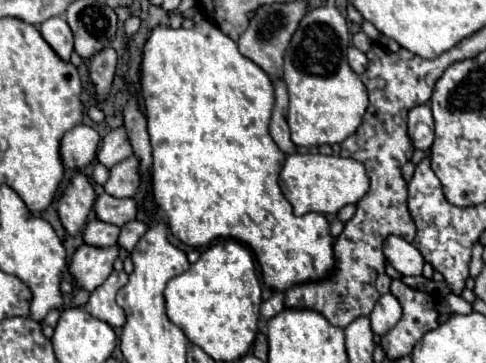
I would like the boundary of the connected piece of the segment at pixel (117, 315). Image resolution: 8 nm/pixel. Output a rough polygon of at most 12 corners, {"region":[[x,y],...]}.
{"region":[[112,272],[98,286],[88,314],[110,326],[124,326],[126,314],[116,292],[128,282],[126,272]]}

